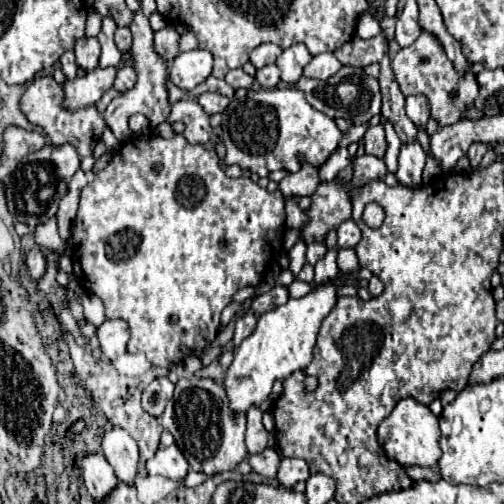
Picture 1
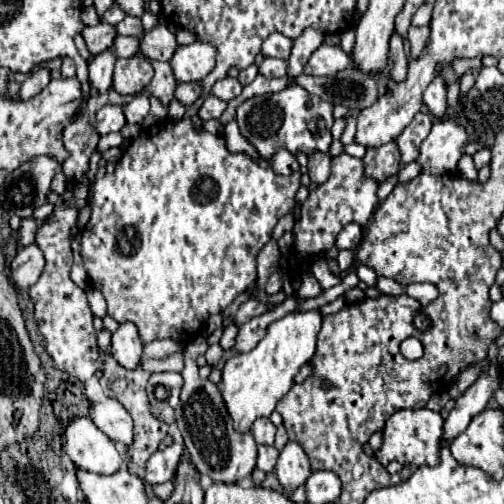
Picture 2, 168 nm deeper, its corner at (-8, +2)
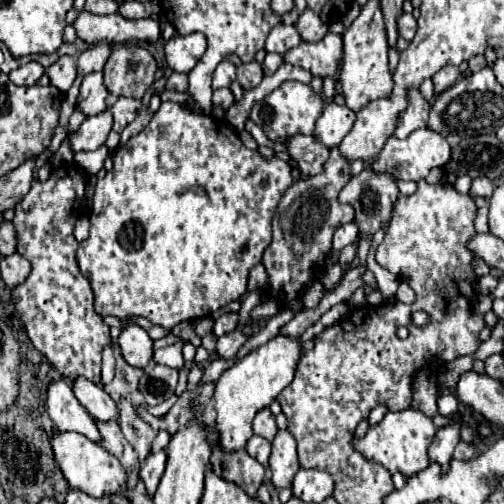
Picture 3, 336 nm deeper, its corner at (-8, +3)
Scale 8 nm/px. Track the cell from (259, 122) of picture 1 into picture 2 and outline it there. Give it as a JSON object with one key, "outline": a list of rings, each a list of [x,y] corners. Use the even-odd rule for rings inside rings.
{"outline":[[[288,85],[288,89],[282,89],[278,93],[246,99],[238,107],[236,121],[242,135],[258,149],[264,159],[272,157],[278,149],[288,149],[290,153],[302,151],[306,155],[314,151],[328,151],[332,143],[332,103],[320,97],[312,97],[300,85]]]}

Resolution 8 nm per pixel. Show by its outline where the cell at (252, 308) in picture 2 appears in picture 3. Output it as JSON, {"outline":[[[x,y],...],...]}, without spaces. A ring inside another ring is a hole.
{"outline":[[[238,312],[222,314],[214,322],[214,334],[222,336],[222,334],[228,334],[228,332],[234,332],[238,328],[238,324],[240,324],[240,314]]]}

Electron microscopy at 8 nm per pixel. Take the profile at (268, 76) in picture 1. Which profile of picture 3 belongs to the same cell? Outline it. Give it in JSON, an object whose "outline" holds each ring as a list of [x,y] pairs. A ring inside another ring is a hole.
{"outline":[[[266,54],[264,62],[262,62],[262,70],[264,70],[264,74],[266,74],[266,76],[272,76],[272,74],[280,68],[282,62],[284,62],[284,58],[282,58],[280,54]]]}

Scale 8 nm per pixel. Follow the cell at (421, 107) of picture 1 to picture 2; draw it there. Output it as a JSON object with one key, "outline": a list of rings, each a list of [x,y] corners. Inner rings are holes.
{"outline":[[[436,75],[434,81],[426,87],[426,91],[424,91],[424,103],[428,105],[430,113],[436,119],[444,117],[448,105],[446,105],[446,85],[444,85],[444,79],[440,75]]]}

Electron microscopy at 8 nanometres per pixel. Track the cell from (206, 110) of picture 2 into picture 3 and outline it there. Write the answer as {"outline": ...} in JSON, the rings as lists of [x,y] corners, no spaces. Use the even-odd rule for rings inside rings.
{"outline":[[[218,88],[218,90],[214,90],[214,96],[212,96],[212,104],[216,104],[216,106],[220,106],[220,108],[228,110],[232,102],[234,102],[234,96],[232,96],[230,88]]]}

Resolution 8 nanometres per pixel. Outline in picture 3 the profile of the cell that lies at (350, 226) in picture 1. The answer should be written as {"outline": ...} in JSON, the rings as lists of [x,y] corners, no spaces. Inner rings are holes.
{"outline":[[[354,222],[350,224],[342,224],[336,232],[334,232],[334,240],[332,240],[332,250],[342,250],[348,244],[356,244],[358,240],[358,226]]]}

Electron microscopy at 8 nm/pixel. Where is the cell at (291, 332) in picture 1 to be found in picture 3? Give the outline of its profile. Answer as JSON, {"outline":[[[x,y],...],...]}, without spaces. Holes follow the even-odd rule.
{"outline":[[[274,336],[264,346],[248,352],[244,358],[236,360],[228,370],[222,372],[220,380],[216,382],[216,428],[220,428],[220,444],[228,450],[244,448],[252,432],[252,420],[254,416],[268,408],[270,402],[276,400],[276,396],[294,380],[296,366],[302,356],[302,342],[300,338],[292,336]]]}

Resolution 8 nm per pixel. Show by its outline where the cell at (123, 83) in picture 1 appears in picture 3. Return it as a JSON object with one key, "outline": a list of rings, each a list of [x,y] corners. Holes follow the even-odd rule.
{"outline":[[[136,44],[114,46],[112,56],[104,66],[104,84],[114,96],[142,98],[154,82],[158,66],[146,48]]]}

